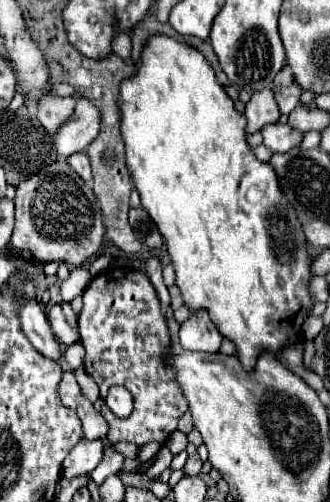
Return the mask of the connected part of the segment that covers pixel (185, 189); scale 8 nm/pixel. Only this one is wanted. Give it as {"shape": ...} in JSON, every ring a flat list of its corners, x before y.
{"shape":[[165,34,149,36,149,40,143,44,141,60,137,64,135,74,121,80,119,94,121,94,121,102,119,102,121,136,125,142,125,150,127,150,127,168,133,176,133,184,141,196,143,208,155,220,155,224,159,226,159,232,163,234,163,238,167,242,167,250,171,256,171,264,175,266,175,272,177,272,177,286,181,288,183,300,191,310,207,308,209,316,217,324,219,332,237,344,237,356,241,358,245,370,253,370,255,360,257,360,261,350,279,352,281,346,289,338,301,336,301,326,303,326,305,318,309,316,309,308,313,306,313,298,307,292,307,284,311,278,311,272,309,272,311,256,307,252,305,234,301,230,297,214,291,210,285,196,281,194,281,188,279,188,279,182,277,182,273,168,267,162,259,162,253,156,249,144,245,142,245,124,247,124,245,116,235,110,233,100,225,94,223,86,217,82,213,66,209,64,209,60,199,50,193,50,193,46,177,42]]}

